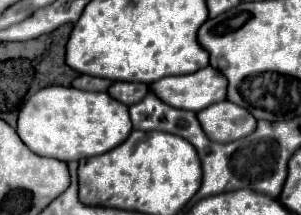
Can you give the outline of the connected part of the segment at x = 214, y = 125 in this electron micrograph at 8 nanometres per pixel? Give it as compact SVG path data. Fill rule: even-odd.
M229 100L211 104L205 110L197 112L197 120L207 138L213 142L231 142L245 138L257 126L257 120L247 114L247 110L231 104Z

